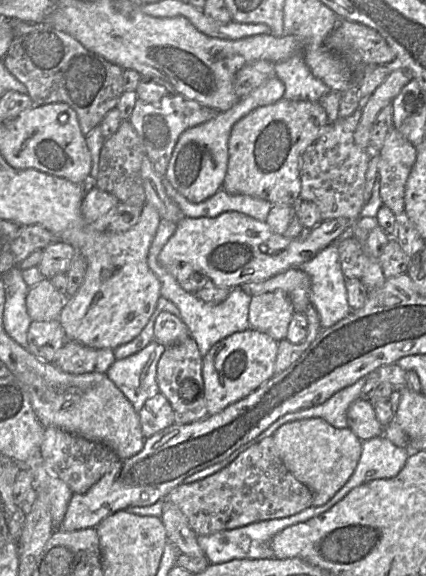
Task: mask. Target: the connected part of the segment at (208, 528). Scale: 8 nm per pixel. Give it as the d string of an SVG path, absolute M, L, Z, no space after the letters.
M271 435L249 447L220 471L196 482L179 484L162 500L178 506L197 535L210 535L294 515L312 506L313 494L285 467Z

